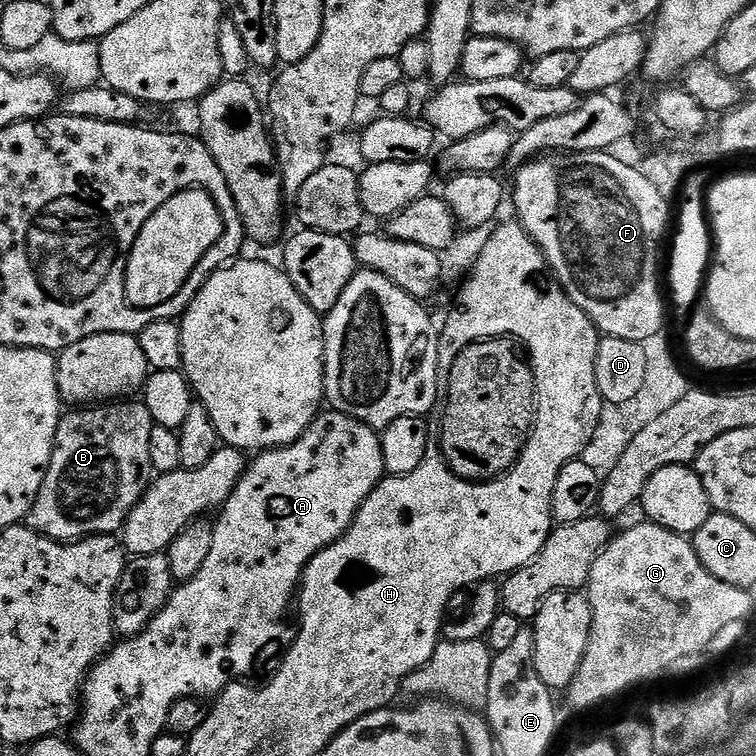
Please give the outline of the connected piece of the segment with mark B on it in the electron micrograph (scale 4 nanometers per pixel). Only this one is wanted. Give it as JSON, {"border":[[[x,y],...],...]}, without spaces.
{"border":[[[132,402],[84,406],[61,415],[48,473],[34,506],[28,511],[27,527],[61,542],[82,540],[86,536],[110,536],[123,529],[130,510],[134,510],[134,506],[144,497],[144,491],[154,476],[150,462],[150,430],[154,426],[150,410],[146,410],[143,402],[128,403]]]}

